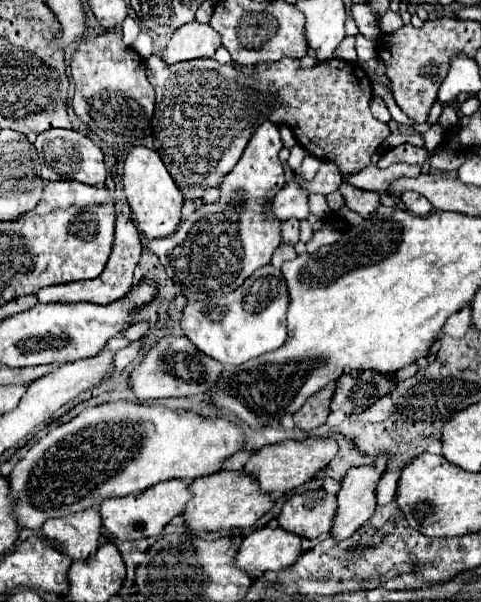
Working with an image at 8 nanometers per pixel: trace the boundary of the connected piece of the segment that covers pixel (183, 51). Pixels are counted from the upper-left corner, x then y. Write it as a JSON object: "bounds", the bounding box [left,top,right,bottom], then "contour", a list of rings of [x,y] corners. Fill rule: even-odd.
{"bounds":[163,22,221,64],"contour":[[[191,22],[181,26],[169,40],[163,60],[167,64],[177,64],[195,58],[213,58],[215,50],[221,46],[221,36],[209,24]]]}

